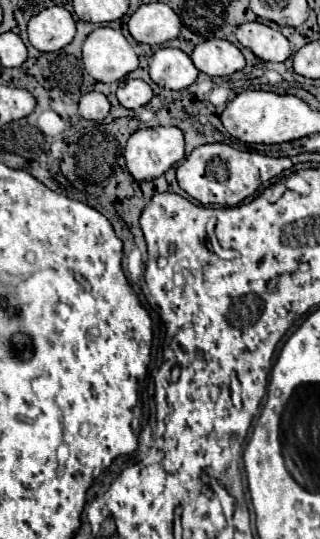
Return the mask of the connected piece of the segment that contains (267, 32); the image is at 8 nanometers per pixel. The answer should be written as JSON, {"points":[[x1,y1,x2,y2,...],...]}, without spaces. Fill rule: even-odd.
{"points":[[244,23,236,29,236,39,262,61,286,61,292,55,288,39,264,23]]}

